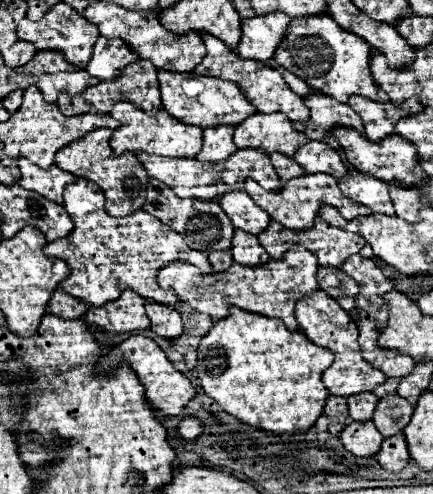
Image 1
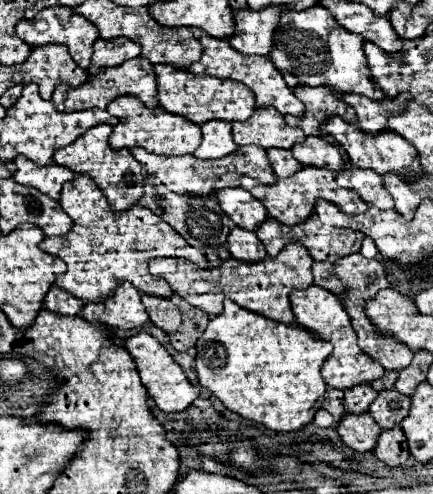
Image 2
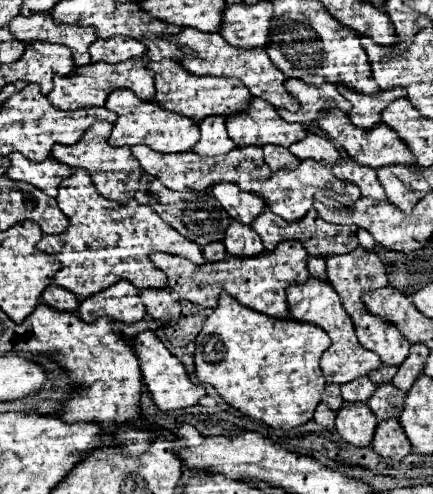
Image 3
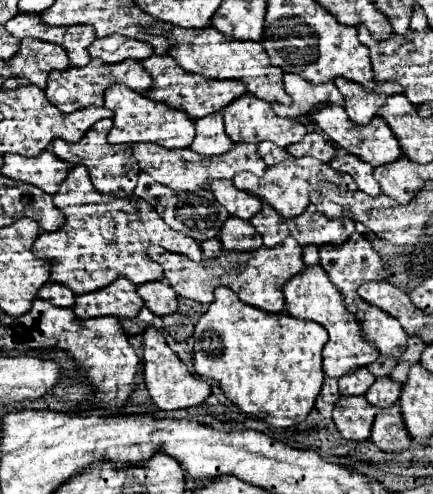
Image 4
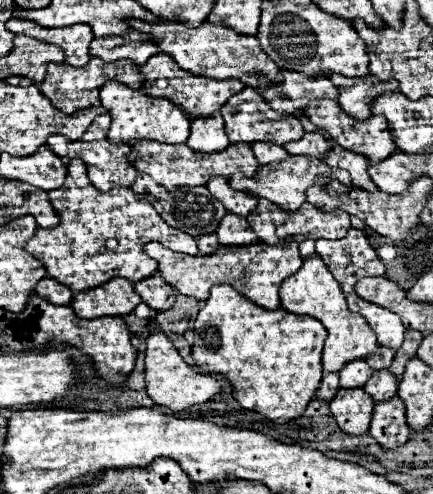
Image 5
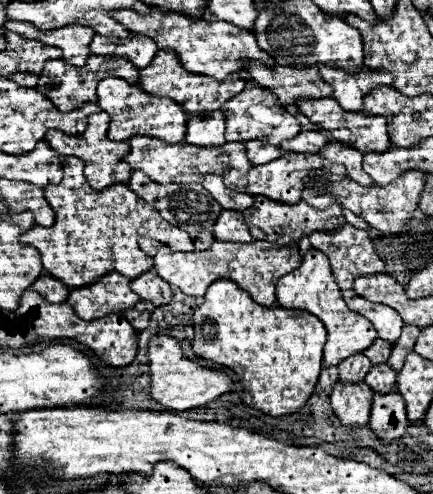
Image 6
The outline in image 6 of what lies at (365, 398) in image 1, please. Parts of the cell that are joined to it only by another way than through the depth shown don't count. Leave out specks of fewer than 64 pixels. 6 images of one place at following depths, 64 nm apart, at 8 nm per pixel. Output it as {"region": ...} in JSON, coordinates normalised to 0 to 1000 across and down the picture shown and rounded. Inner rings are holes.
{"region":[[[822,717],[822,721],[804,721],[804,729],[790,729],[781,737],[785,749],[785,769],[794,773],[831,773],[841,769],[841,761],[850,757],[850,749],[859,745],[855,729],[841,717]]]}

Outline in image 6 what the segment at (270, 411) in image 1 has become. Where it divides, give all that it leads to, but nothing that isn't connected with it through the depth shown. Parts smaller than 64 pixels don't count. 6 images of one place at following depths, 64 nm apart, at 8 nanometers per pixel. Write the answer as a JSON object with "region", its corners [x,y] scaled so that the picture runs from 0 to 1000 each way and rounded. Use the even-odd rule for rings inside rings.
{"region":[[[499,567],[499,575],[480,579],[471,611],[448,628],[443,644],[453,668],[453,680],[443,688],[448,717],[490,729],[494,737],[536,745],[564,777],[559,810],[573,822],[624,842],[656,842],[693,830],[725,794],[744,749],[744,704],[753,696],[753,672],[748,656],[739,656],[739,648],[730,648],[730,640],[721,640],[716,632],[665,628],[647,623],[642,615],[633,615],[628,623],[610,623],[591,615],[573,599],[573,591],[550,583],[550,575],[536,575],[531,567]]]}

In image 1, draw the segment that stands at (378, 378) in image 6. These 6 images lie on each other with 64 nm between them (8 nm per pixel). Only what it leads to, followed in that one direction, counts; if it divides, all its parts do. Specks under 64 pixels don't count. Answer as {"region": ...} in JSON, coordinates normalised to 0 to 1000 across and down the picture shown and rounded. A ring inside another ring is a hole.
{"region":[[[905,798],[891,802],[887,810],[873,810],[859,854],[868,858],[882,883],[910,883],[933,870],[947,842],[952,842],[952,818],[942,818],[942,810],[933,810],[928,802]]]}

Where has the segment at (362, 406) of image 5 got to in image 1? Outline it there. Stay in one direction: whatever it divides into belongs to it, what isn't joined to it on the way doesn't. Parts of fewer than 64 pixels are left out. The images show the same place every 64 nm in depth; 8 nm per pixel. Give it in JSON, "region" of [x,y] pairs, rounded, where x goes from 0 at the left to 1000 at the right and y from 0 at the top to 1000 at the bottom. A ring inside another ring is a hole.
{"region":[[[845,850],[841,858],[813,854],[785,874],[785,891],[799,911],[808,911],[818,923],[859,923],[878,911],[882,883],[868,874],[868,862],[859,850]]]}

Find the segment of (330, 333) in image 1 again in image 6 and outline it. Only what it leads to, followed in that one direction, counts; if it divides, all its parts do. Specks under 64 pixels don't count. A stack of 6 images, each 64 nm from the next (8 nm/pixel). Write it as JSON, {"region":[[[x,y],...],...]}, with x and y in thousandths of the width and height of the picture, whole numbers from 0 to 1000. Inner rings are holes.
{"region":[[[716,502],[702,514],[697,534],[693,534],[693,543],[684,543],[684,551],[665,551],[665,559],[651,559],[642,567],[637,611],[656,623],[707,628],[748,652],[748,660],[758,668],[758,692],[748,700],[748,741],[785,737],[794,725],[845,709],[868,684],[868,668],[859,664],[859,656],[850,656],[850,648],[841,648],[841,640],[831,640],[827,632],[813,632],[794,615],[790,591],[762,555],[758,522],[748,522],[748,510],[739,510],[730,502]]]}

